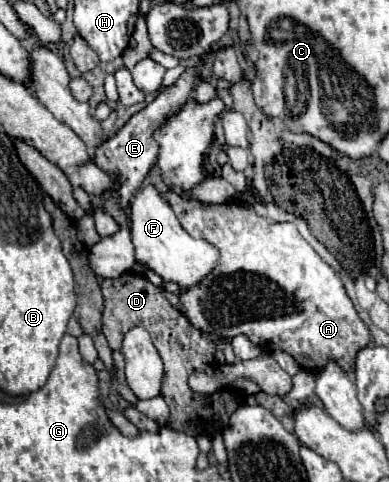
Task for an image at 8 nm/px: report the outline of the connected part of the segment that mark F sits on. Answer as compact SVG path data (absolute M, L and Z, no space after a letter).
M146 186L134 194L130 204L130 232L132 244L136 248L136 260L150 270L154 270L164 280L176 282L180 288L188 290L204 280L220 262L220 252L214 244L202 238L192 238L178 218L174 216L168 202L156 192L154 186Z

